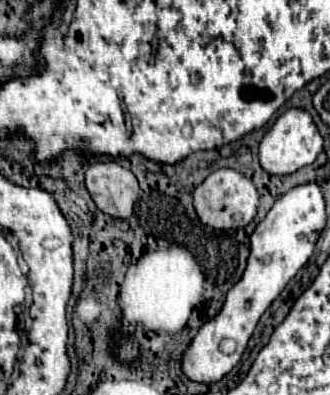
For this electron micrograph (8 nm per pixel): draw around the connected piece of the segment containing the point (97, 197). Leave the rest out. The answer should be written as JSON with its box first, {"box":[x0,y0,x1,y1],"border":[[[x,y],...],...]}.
{"box":[86,162,138,218],"border":[[[98,162],[86,170],[86,188],[96,206],[112,218],[132,216],[138,198],[136,176],[116,162]]]}

